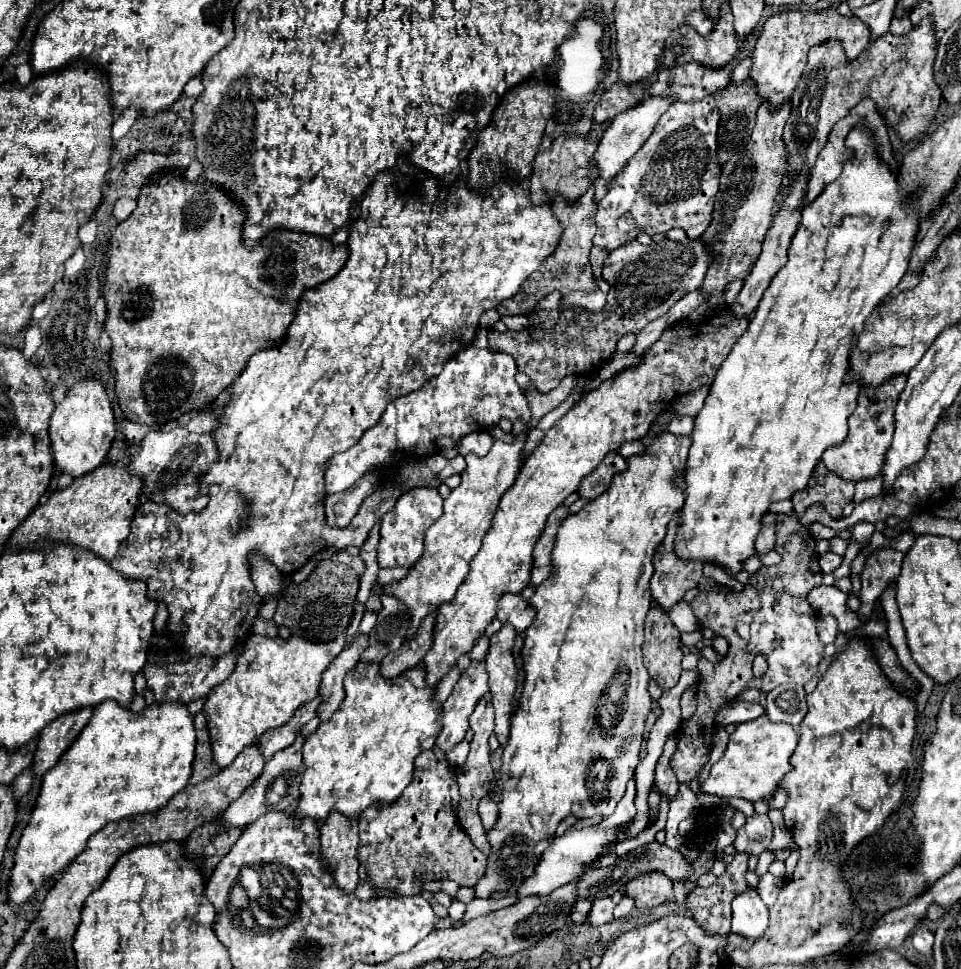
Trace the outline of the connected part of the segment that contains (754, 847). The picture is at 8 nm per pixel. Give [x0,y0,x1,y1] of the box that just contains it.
[732,814,772,856]

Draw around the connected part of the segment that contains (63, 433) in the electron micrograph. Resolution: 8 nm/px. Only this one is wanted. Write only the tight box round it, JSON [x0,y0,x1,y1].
[50,376,116,478]

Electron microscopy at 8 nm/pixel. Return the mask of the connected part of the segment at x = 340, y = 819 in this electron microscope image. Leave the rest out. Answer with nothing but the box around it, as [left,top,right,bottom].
[322,810,358,892]

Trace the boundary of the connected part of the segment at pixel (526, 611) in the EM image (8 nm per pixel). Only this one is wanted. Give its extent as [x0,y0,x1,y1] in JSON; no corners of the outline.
[498,594,536,632]

